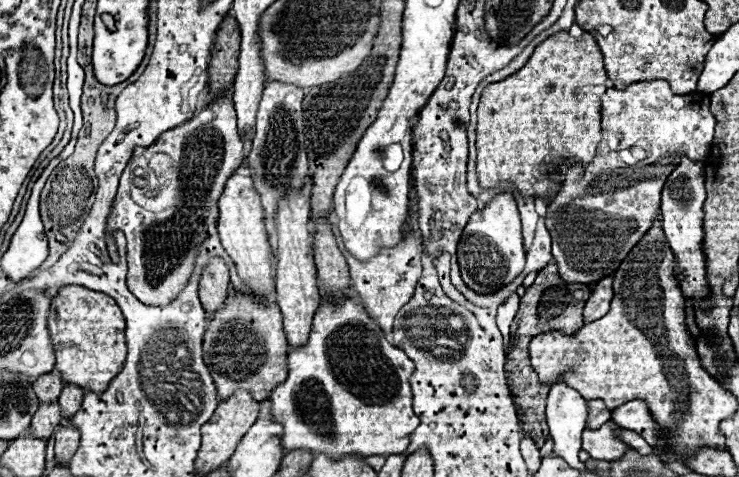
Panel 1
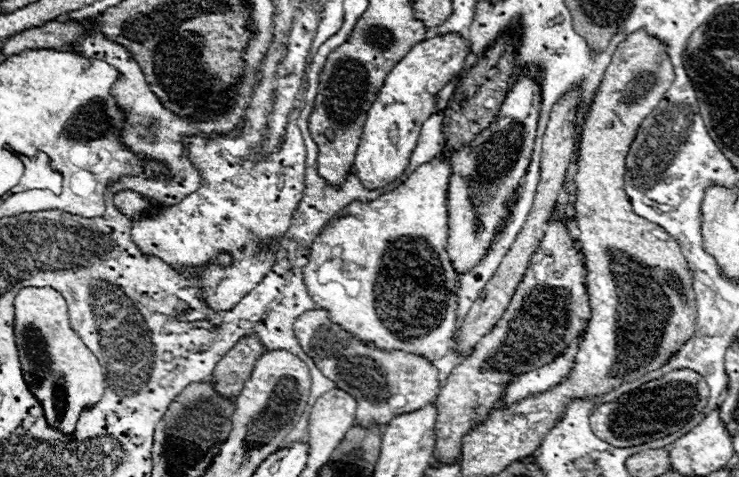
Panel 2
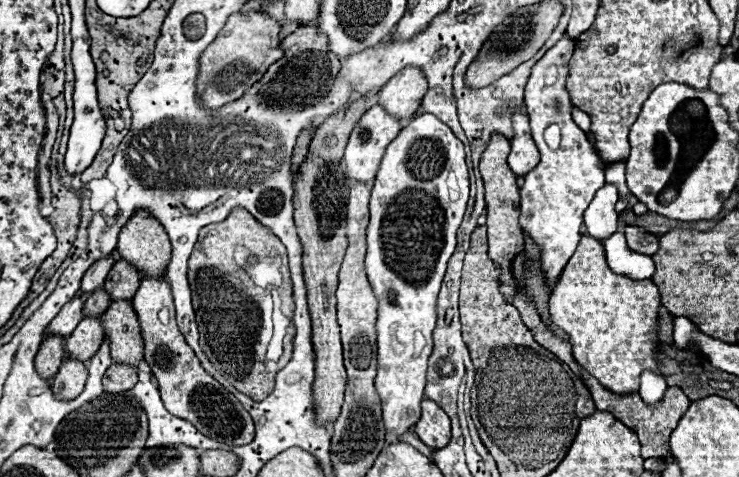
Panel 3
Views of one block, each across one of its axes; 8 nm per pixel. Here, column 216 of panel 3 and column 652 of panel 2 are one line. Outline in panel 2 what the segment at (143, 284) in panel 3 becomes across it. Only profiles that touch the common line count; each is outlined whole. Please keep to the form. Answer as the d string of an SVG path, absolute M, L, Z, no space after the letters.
M674 370L660 380L648 382L638 390L624 394L618 402L600 404L590 414L590 426L598 438L610 442L612 446L638 446L678 432L686 422L690 422L704 410L706 402L708 386L702 376L692 370Z

